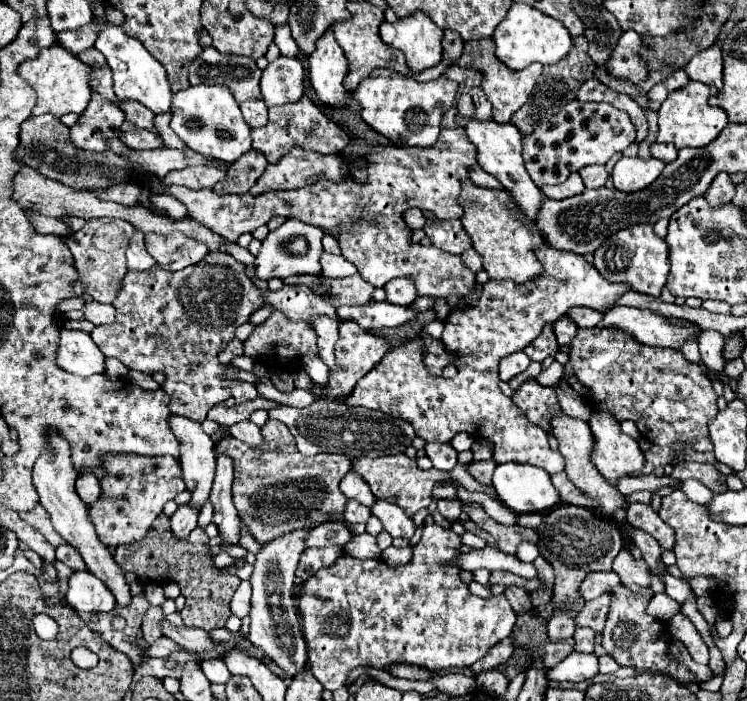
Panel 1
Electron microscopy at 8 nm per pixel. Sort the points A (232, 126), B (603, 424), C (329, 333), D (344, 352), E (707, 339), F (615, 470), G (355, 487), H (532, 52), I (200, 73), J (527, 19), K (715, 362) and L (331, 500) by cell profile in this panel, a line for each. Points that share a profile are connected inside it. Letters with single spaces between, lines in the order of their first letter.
A
B F
C
D
E K
G
H J
I
L

